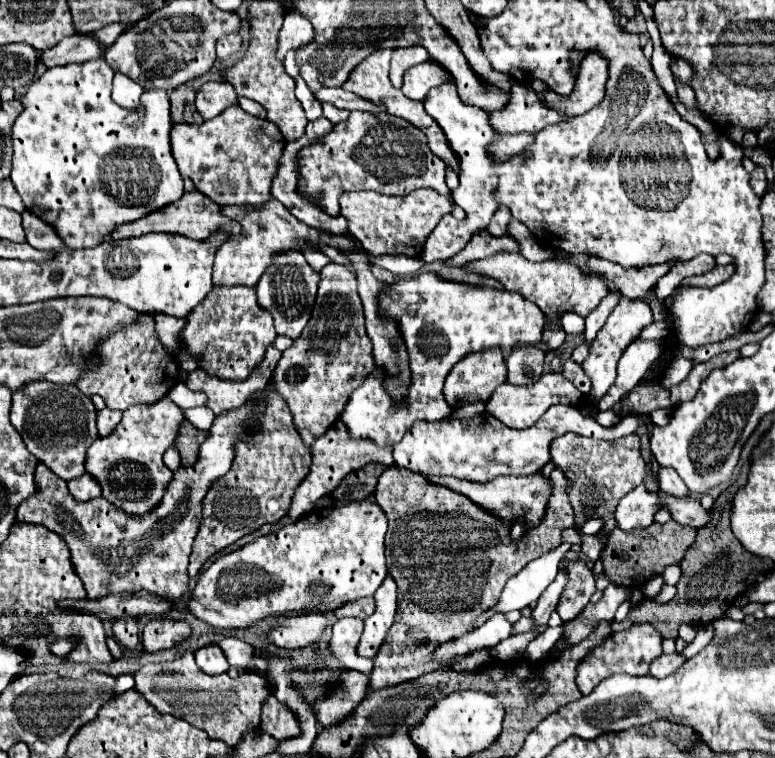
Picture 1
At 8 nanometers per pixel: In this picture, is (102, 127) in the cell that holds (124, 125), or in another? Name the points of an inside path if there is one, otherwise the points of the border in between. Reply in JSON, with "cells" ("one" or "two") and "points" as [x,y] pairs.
{"cells":"one","points":[[112,125]]}

